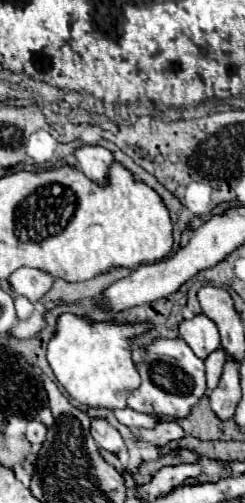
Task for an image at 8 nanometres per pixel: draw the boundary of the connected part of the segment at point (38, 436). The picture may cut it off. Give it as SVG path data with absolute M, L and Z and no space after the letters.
M30 418L28 420L28 430L26 430L26 436L32 444L42 444L46 440L46 432L48 428L38 420L38 418Z

